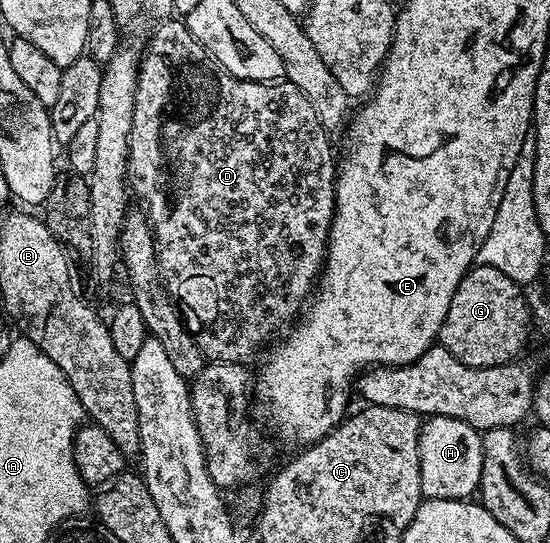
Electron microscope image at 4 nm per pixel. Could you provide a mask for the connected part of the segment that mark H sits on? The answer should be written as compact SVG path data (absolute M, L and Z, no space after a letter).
M431 416L419 428L417 462L421 470L421 496L430 500L463 500L480 489L484 466L482 433L467 421Z

